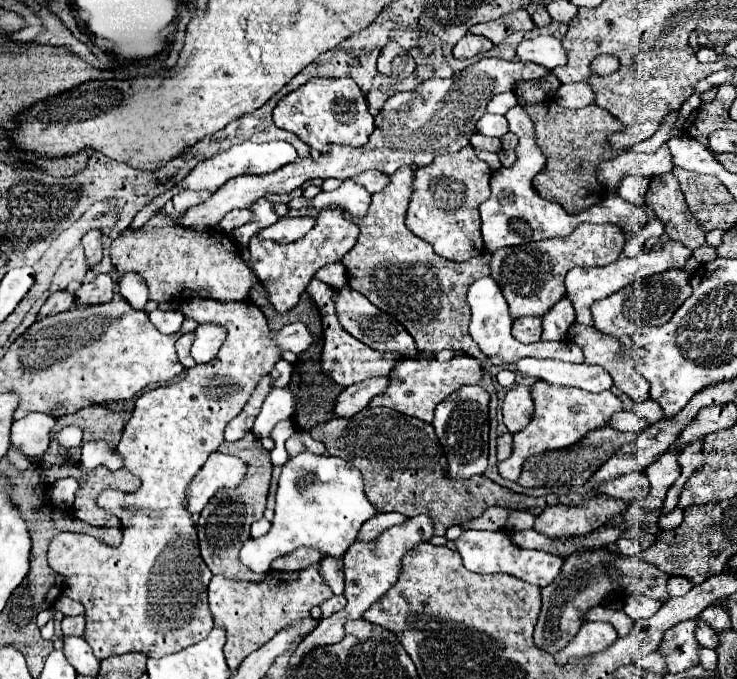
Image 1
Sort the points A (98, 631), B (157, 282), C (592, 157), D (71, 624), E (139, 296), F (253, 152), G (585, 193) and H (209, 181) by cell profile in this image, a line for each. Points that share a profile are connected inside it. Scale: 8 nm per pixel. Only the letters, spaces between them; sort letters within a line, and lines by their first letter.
A
B
C G
D
E
F H

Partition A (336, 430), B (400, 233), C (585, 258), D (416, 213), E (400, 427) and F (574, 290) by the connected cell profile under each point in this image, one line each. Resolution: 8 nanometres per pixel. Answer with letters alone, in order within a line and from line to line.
A E
B
C
D
F

